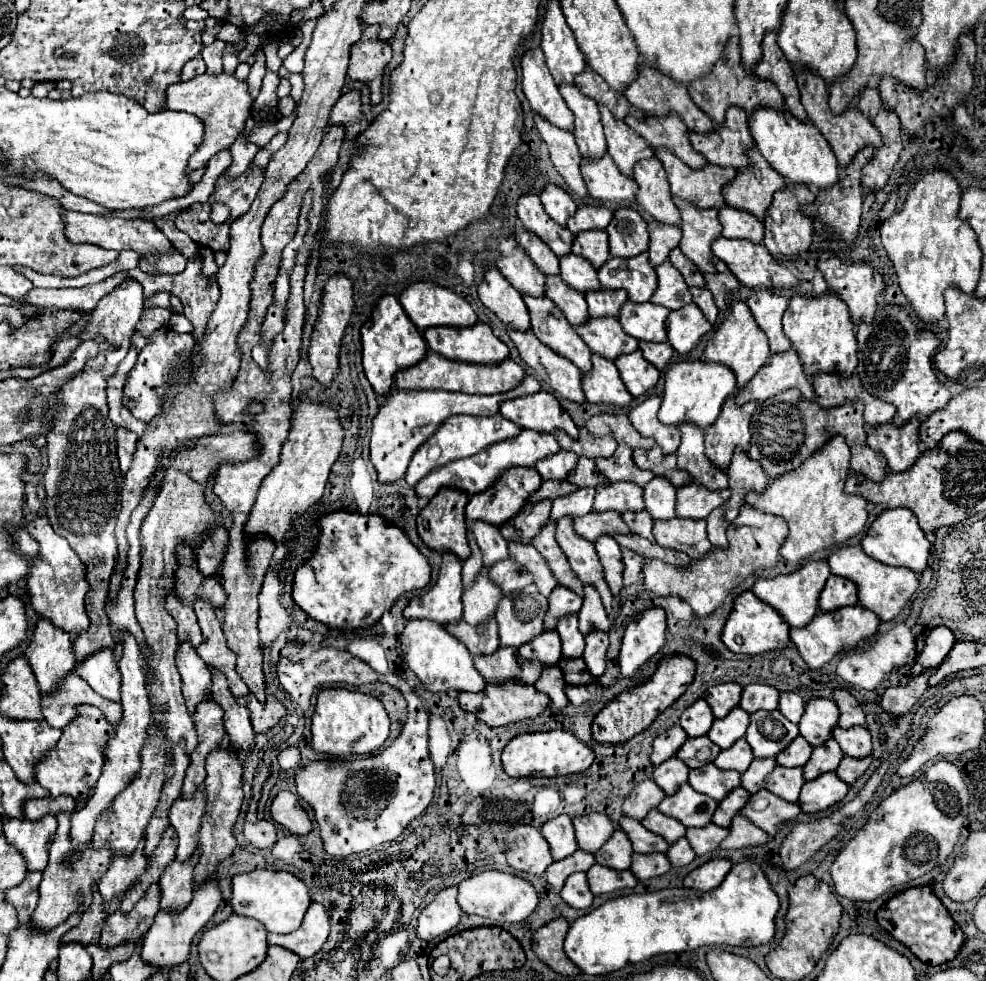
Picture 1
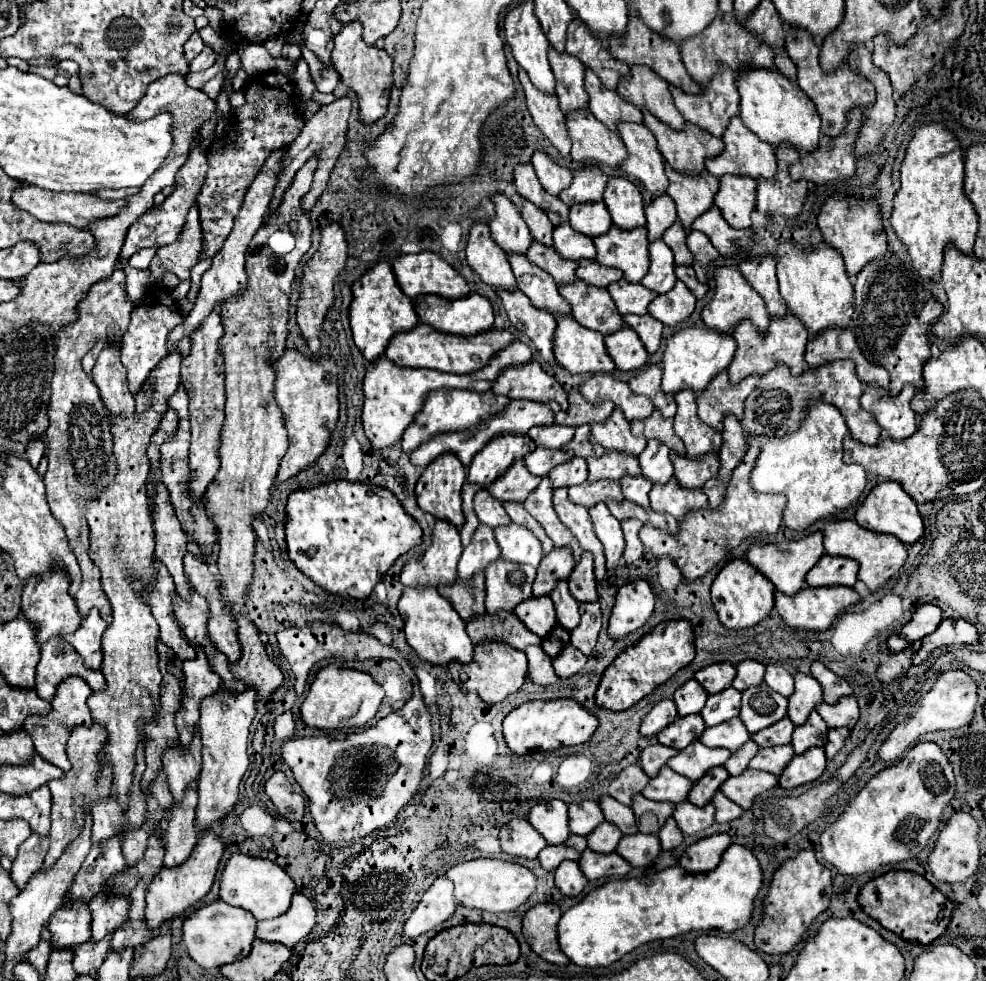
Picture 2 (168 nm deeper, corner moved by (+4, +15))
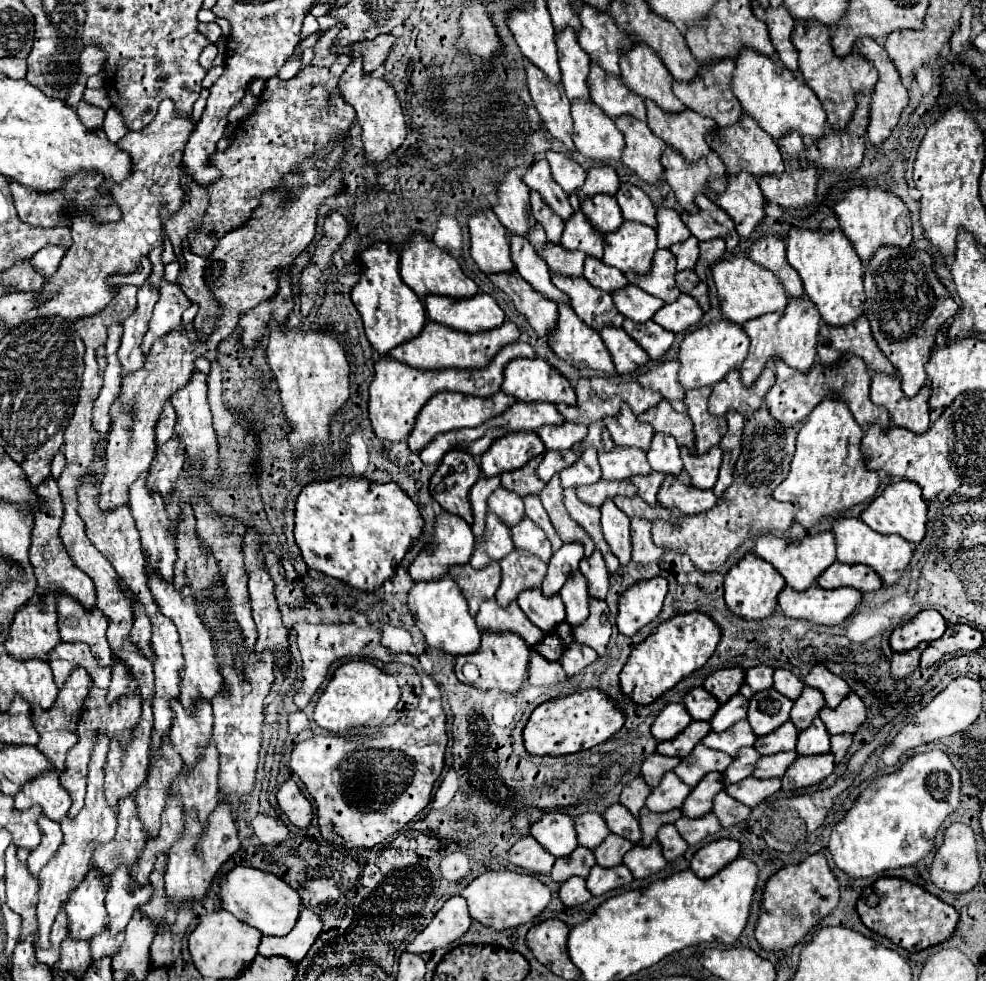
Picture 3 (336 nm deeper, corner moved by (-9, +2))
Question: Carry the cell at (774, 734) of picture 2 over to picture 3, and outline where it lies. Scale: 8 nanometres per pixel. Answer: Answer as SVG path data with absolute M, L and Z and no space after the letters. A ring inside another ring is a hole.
M787 720L783 726L779 726L777 730L773 730L771 734L759 736L755 742L755 750L759 754L775 754L781 750L795 750L795 742L797 742L797 728L793 726L791 720Z

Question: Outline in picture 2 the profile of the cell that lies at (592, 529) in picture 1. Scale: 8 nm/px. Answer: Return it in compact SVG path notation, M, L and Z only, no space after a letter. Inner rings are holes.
M586 481L584 485L574 485L572 489L568 489L568 495L572 503L582 505L586 509L592 509L596 503L606 503L608 499L624 501L618 481Z

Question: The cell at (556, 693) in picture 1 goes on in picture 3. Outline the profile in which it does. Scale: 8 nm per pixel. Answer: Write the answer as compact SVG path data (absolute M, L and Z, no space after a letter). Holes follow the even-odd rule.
M533 652L533 656L529 658L527 668L529 668L527 680L529 680L529 684L535 684L535 686L555 684L555 682L567 680L567 674L565 674L565 670L561 668L559 662L551 662L551 660L539 656L537 652Z

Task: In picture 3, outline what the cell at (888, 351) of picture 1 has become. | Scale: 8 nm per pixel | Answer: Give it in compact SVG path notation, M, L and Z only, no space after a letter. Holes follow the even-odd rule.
M913 244L907 248L899 246L881 246L865 266L865 314L871 322L873 336L883 350L883 354L889 358L889 362L897 368L897 372L903 378L903 392L907 396L915 396L919 388L927 382L925 374L925 362L931 356L933 344L935 344L935 334L937 330L957 314L959 306L957 302L949 296L947 288L941 284L937 274L933 272L933 258L929 252L915 248Z

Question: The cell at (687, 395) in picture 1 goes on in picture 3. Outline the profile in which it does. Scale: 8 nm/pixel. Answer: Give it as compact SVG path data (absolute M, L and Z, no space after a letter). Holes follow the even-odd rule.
M717 320L707 326L701 326L693 332L689 332L679 348L679 382L685 390L701 388L701 386L715 386L725 378L729 370L739 368L739 364L745 360L745 354L749 350L749 336L747 332L729 322L729 320Z

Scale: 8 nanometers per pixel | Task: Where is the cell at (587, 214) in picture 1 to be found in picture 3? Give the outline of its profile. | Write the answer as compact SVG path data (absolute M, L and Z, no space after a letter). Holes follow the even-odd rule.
M595 166L595 168L589 168L587 170L587 178L585 178L585 184L569 194L569 200L571 200L571 206L573 210L579 210L581 208L581 202L593 194L609 194L613 196L619 188L619 178L617 178L617 172L613 170L613 166Z

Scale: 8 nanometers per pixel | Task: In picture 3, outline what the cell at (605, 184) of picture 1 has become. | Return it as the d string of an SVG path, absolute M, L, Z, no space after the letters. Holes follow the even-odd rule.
M573 100L573 142L575 148L593 160L619 162L623 150L623 134L615 122L603 114L603 110L591 100Z

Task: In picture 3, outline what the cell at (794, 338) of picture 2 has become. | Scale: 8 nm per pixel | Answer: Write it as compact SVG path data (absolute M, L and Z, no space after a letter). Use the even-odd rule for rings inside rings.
M789 298L783 312L763 314L761 318L753 318L743 324L743 330L751 338L749 354L745 362L741 364L741 380L745 386L751 386L753 380L761 374L761 368L771 356L781 356L783 362L787 362L791 368L797 368L801 372L807 372L813 366L815 360L815 346L817 346L817 334L821 328L821 314L817 314L817 308L809 298Z

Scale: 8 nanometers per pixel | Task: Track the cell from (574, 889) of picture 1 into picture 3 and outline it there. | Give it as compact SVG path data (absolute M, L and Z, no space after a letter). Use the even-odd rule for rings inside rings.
M573 876L573 878L569 878L569 880L565 880L561 884L559 898L561 898L561 902L565 906L577 906L577 904L585 904L591 898L591 894L589 894L589 890L585 886L585 880Z

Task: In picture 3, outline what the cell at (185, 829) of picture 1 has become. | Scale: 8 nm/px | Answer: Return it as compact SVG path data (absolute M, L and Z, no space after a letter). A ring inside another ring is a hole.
M179 700L173 702L173 724L169 730L169 736L175 744L175 750L181 754L185 766L193 766L197 760L197 754L211 742L211 726L213 726L213 714L211 704L205 700L195 702L195 712L189 714L181 706Z

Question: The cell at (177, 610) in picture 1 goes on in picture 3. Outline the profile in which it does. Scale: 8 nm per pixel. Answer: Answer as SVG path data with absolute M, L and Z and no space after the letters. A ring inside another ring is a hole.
M179 438L167 440L165 444L157 446L155 458L149 468L149 486L161 492L163 498L167 500L177 476L183 470L183 464L185 464L185 450Z

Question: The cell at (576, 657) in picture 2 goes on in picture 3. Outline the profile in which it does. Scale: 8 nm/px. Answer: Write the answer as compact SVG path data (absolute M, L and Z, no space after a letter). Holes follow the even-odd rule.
M573 640L567 646L567 650L563 650L559 662L561 662L563 670L567 672L567 676L573 676L579 670L583 670L585 666L589 666L591 662L595 662L595 658L597 658L597 654L589 646L583 646L583 644Z

